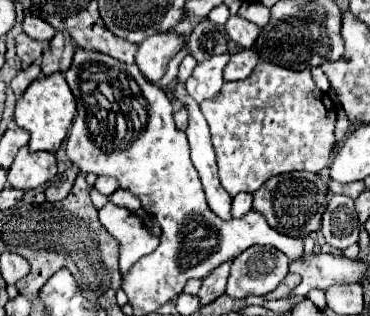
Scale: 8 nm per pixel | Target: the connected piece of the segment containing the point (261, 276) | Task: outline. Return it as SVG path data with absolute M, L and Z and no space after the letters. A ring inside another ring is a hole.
M251 246L233 260L227 294L237 300L249 294L265 296L287 276L287 264L289 260L283 252L275 248Z

